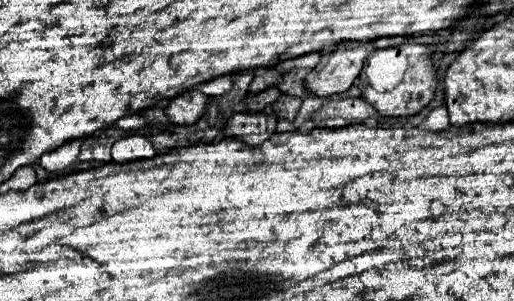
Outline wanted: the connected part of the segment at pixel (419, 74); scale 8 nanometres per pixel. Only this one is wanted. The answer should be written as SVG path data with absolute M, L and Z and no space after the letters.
M411 44L409 46L409 68L405 72L405 78L399 82L399 86L391 92L385 92L385 94L379 94L377 90L373 90L369 84L363 84L357 80L361 92L363 92L363 98L381 114L381 116L411 116L411 114L417 114L423 106L427 106L431 100L433 100L433 94L435 94L435 86L437 86L437 80L435 80L435 72L433 72L433 60L431 60L431 50L425 46L425 44Z

